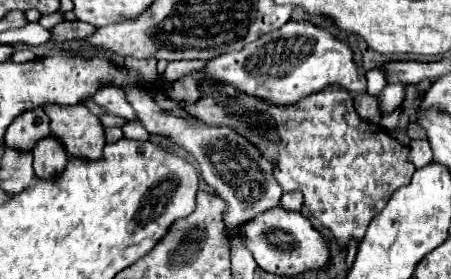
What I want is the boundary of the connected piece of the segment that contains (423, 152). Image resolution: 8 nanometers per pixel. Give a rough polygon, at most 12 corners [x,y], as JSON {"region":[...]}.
{"region":[[428,139],[410,141],[410,161],[420,169],[432,161]]}

